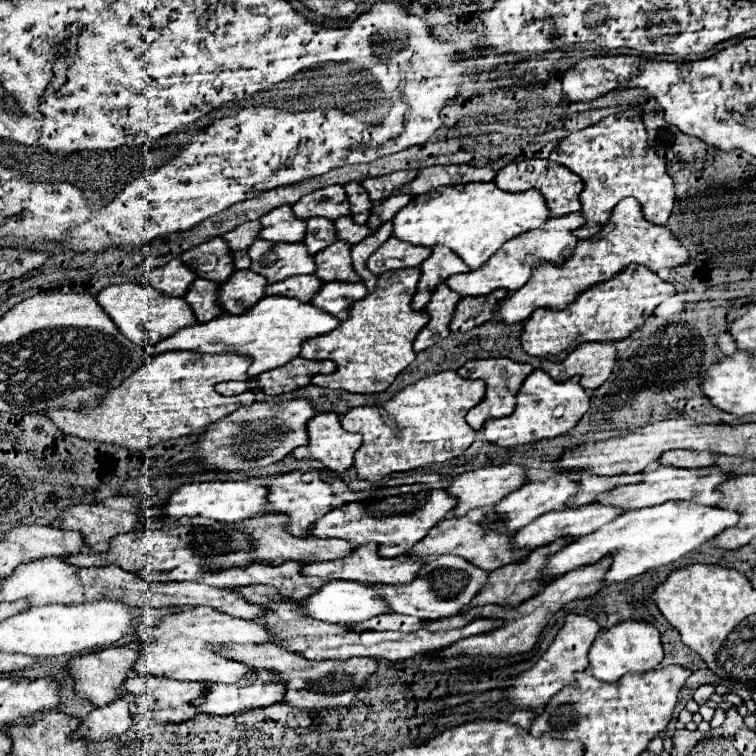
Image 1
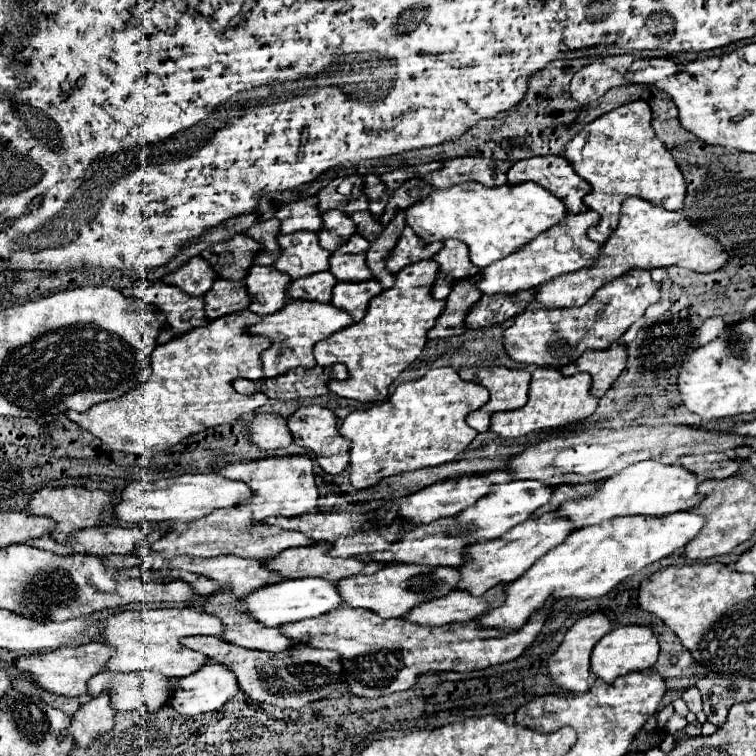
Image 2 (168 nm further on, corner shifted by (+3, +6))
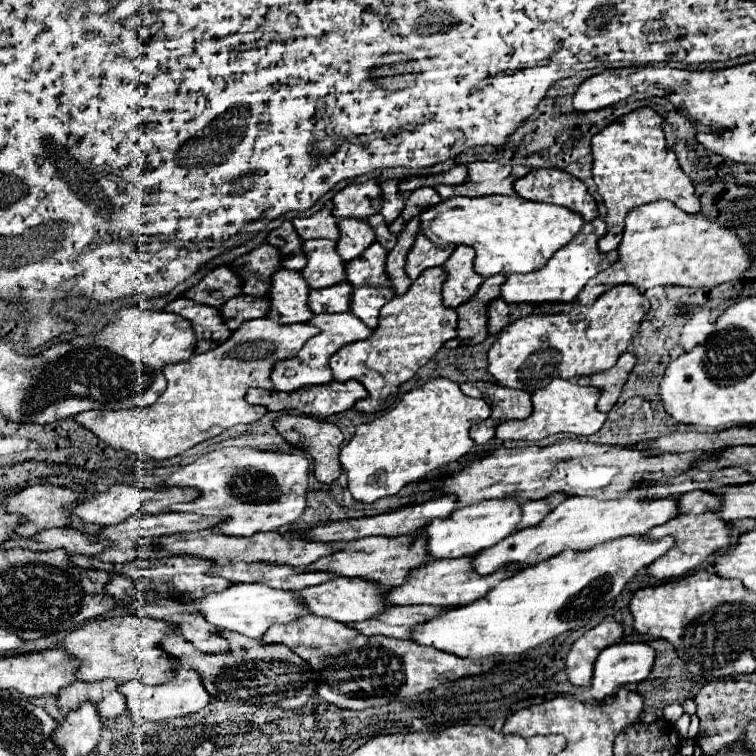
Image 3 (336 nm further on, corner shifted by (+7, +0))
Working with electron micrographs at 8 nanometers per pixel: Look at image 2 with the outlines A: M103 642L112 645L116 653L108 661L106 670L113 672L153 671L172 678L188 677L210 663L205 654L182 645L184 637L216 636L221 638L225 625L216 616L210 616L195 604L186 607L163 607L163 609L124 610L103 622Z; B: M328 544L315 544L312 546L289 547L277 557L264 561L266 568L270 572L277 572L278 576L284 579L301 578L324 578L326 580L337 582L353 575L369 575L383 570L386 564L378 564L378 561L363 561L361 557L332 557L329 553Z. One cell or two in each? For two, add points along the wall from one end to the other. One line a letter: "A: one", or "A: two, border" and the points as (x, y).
A: one
B: one

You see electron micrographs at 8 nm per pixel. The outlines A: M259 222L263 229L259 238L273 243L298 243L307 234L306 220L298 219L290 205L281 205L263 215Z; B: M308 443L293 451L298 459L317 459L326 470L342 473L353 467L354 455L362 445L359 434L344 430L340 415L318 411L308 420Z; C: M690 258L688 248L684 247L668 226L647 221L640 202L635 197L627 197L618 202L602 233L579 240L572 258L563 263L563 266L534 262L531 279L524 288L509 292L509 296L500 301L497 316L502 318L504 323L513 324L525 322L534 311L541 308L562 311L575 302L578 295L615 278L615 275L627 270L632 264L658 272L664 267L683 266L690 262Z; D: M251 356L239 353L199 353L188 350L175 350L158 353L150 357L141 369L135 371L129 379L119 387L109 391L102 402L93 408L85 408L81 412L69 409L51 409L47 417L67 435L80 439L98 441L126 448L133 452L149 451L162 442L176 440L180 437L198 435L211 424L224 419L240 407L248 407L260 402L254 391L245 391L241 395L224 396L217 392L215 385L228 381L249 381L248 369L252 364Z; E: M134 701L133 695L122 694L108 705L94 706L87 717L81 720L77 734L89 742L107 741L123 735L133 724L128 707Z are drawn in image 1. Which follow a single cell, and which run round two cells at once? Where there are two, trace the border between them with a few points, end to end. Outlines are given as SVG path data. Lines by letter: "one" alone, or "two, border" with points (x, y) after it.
A: one
B: one
C: one
D: one
E: one

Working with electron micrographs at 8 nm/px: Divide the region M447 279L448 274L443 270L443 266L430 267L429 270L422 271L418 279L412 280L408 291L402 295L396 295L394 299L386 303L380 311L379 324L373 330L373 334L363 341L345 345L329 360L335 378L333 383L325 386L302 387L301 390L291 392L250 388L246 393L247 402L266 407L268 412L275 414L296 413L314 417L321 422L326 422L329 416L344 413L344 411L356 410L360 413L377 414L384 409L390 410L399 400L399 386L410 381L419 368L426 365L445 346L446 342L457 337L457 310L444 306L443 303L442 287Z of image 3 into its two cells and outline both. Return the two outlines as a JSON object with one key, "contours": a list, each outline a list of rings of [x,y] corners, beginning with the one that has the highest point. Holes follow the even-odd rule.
{"contours":[[[[443,266],[422,271],[408,291],[382,307],[379,324],[368,339],[345,345],[329,360],[335,381],[356,380],[368,392],[365,399],[357,401],[354,410],[367,414],[390,410],[399,400],[399,386],[410,381],[446,342],[457,337],[457,310],[443,303],[442,287],[447,279]]],[[[356,380],[345,382],[333,381],[325,386],[302,387],[301,390],[291,392],[279,392],[276,389],[250,388],[246,393],[246,400],[253,405],[261,405],[268,409],[268,412],[275,414],[296,413],[297,415],[306,415],[314,417],[321,422],[326,422],[329,416],[334,416],[344,411],[354,410],[357,401],[365,399],[368,396],[362,383]]]]}

